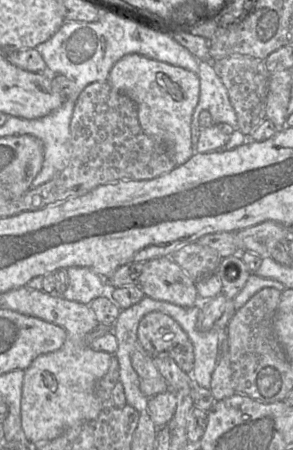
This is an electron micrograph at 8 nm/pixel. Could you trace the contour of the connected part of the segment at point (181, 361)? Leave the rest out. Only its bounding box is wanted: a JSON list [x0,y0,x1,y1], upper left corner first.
[137,311,194,374]

